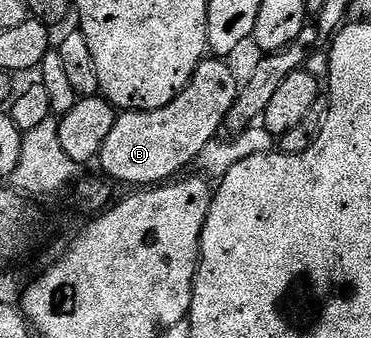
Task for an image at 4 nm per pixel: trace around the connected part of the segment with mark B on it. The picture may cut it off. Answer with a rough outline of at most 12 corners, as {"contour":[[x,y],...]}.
{"contour":[[204,58],[183,92],[122,112],[97,160],[146,189],[220,134],[240,80]]}

